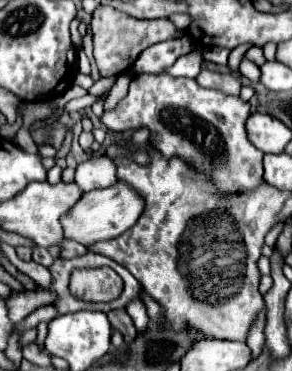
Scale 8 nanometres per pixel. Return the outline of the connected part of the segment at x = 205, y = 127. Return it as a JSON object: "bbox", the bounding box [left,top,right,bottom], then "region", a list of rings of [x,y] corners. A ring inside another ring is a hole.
{"bbox":[100,73,264,193],"region":[[[160,73],[160,75],[136,75],[130,81],[128,95],[120,99],[120,103],[112,111],[106,111],[100,117],[100,121],[112,131],[128,131],[128,129],[138,129],[146,125],[150,133],[156,135],[154,139],[156,139],[156,147],[160,149],[160,153],[168,157],[170,155],[184,157],[198,169],[210,173],[214,183],[222,191],[232,193],[232,191],[248,191],[262,181],[262,157],[264,155],[246,137],[244,123],[248,117],[250,117],[250,103],[244,103],[240,97],[230,97],[214,89],[212,91],[204,89],[194,79],[188,79],[188,77],[170,77],[166,73]]]}

